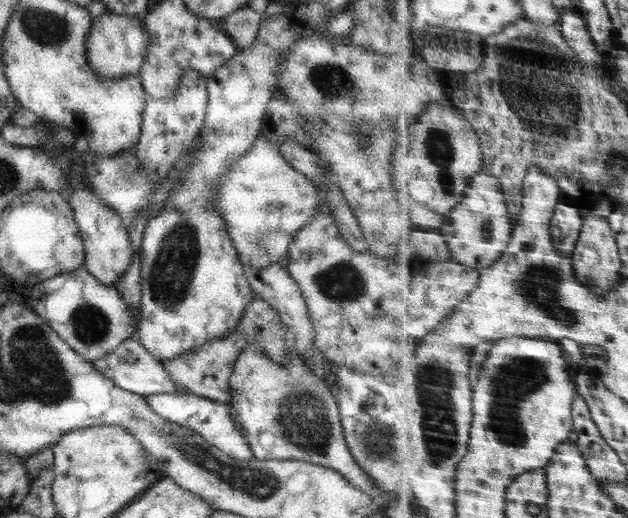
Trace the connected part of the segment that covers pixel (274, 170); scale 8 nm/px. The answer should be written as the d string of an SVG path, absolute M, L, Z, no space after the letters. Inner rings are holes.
M263 137L253 140L251 150L231 164L229 174L223 176L221 188L211 197L217 197L213 203L221 211L221 217L227 224L227 233L237 249L239 261L247 270L264 268L277 262L284 264L294 233L305 224L309 224L321 206L321 199L319 199L315 184L304 174L295 170L278 149Z

